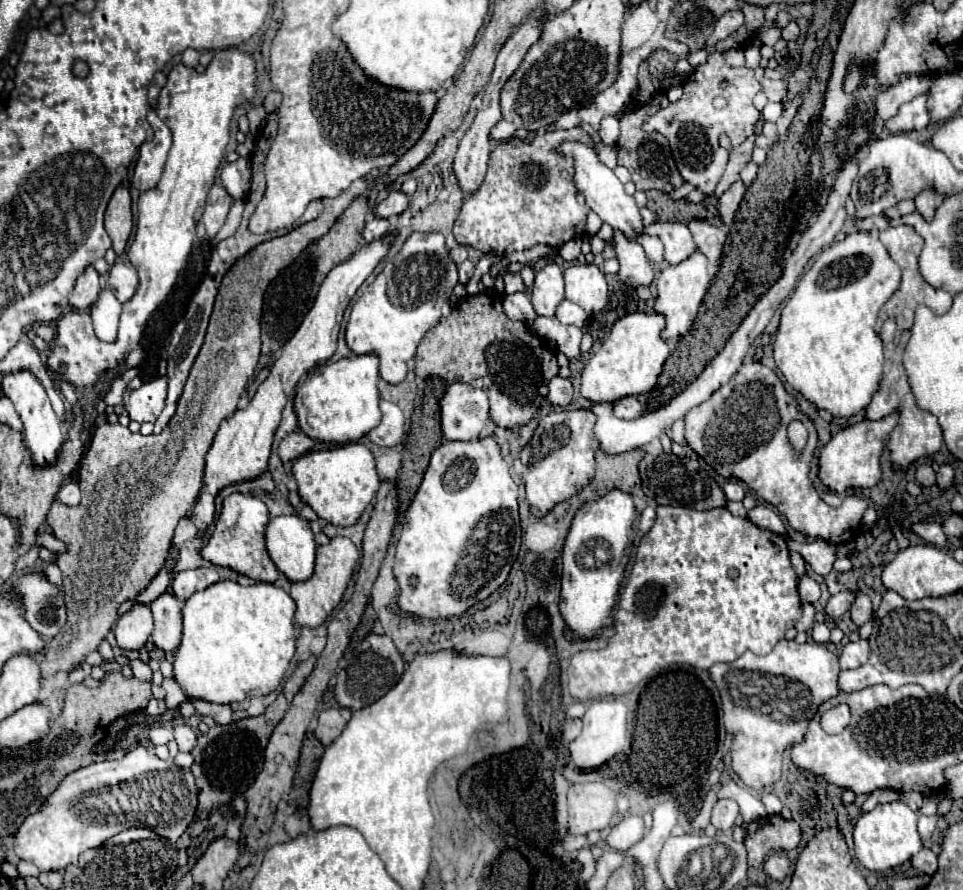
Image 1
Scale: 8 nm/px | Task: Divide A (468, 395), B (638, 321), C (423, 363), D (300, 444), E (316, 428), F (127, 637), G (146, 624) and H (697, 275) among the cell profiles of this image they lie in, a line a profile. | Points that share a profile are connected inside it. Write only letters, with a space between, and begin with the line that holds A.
A
B
C
D
E
F G
H

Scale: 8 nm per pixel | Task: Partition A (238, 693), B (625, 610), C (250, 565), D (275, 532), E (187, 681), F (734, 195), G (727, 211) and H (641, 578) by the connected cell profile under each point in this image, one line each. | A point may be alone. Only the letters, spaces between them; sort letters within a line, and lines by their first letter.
A E
B H
C
D
F G

